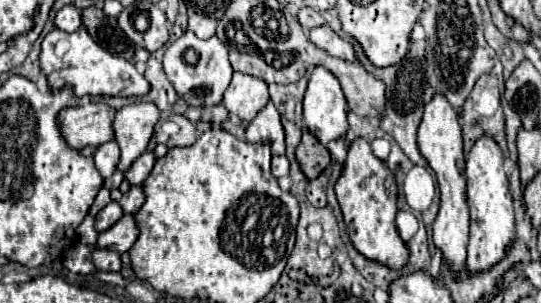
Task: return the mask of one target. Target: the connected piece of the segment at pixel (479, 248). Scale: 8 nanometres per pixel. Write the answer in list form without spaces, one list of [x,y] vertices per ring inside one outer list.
[[[488,133],[482,135],[466,159],[466,201],[470,209],[470,241],[466,265],[470,271],[486,271],[504,257],[514,239],[514,207],[504,173],[504,155],[500,145]]]

